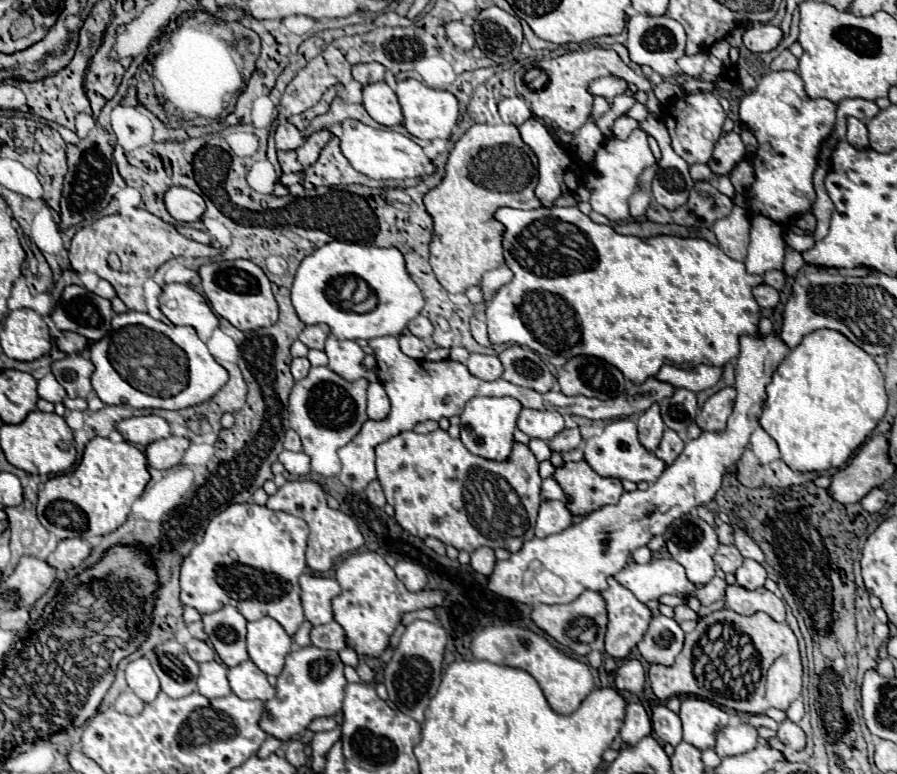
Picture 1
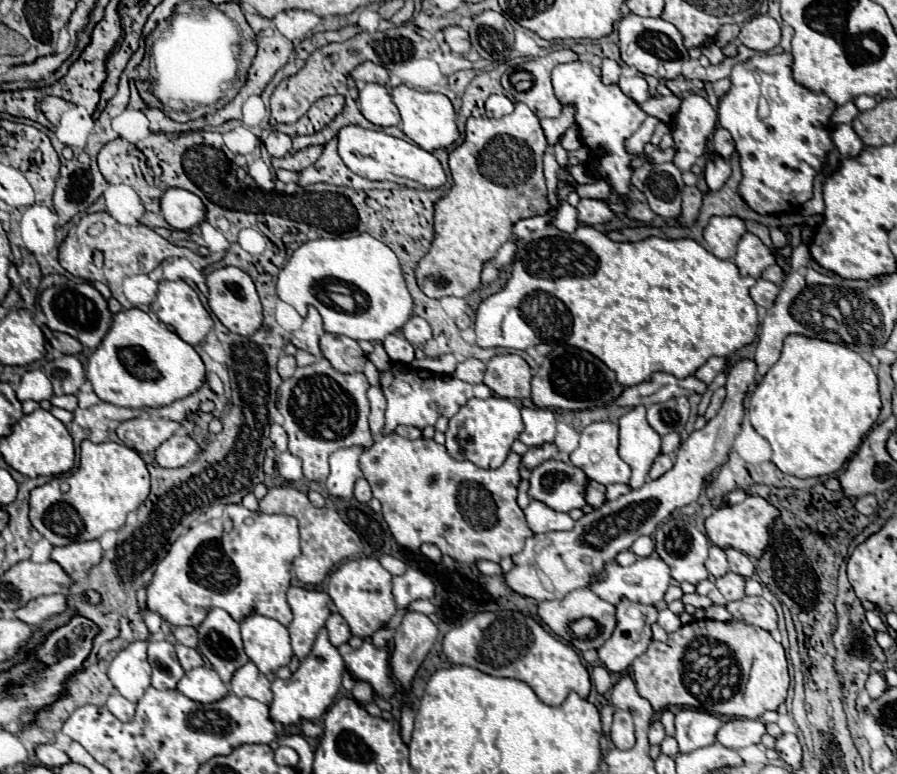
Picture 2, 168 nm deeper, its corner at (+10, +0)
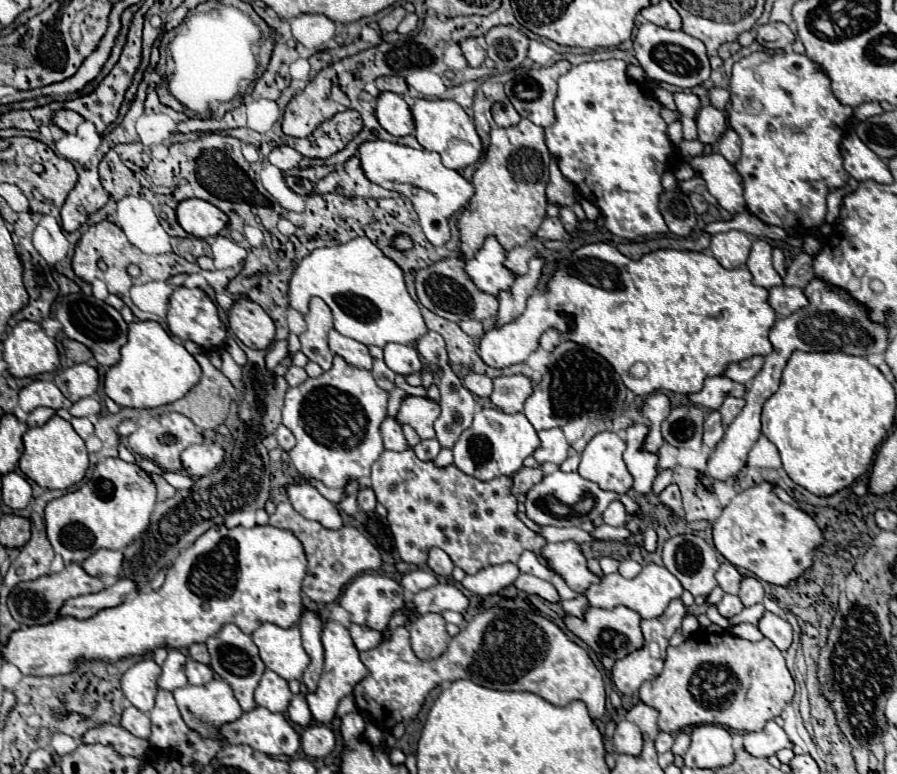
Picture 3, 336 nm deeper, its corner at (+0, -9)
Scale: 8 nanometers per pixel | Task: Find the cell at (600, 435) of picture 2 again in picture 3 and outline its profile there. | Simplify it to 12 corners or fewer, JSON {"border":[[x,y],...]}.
{"border":[[598,433],[582,451],[578,473],[604,491],[628,493],[632,475],[624,439]]}

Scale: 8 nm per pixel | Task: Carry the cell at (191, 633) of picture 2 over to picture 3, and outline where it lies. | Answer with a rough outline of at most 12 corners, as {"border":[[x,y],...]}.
{"border":[[194,643],[188,653],[194,661],[210,663],[204,643]]}

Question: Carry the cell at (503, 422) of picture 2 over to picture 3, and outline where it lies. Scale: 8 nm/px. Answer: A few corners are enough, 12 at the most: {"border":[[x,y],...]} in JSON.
{"border":[[480,409],[454,465],[480,481],[522,469],[540,439],[524,413]]}

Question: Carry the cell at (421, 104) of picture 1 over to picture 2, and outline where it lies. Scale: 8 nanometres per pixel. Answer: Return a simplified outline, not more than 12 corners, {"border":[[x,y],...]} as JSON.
{"border":[[396,86],[402,132],[432,152],[458,140],[444,94]]}

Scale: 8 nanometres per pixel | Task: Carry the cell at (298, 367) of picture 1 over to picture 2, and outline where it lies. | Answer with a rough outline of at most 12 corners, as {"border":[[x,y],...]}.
{"border":[[294,356],[278,360],[278,374],[282,380],[290,378],[296,370]]}

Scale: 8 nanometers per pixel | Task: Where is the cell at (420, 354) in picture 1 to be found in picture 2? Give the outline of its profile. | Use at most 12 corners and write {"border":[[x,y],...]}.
{"border":[[402,334],[382,344],[394,362],[410,364],[414,346]]}

